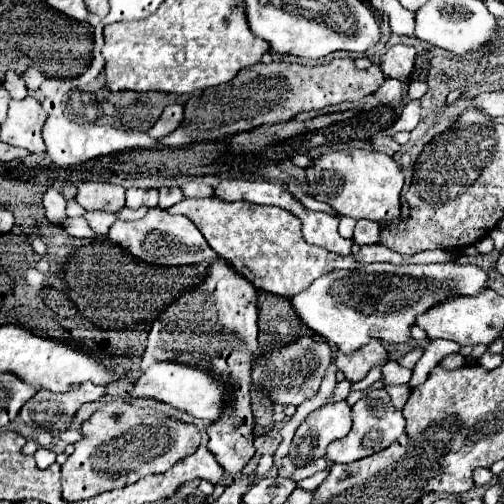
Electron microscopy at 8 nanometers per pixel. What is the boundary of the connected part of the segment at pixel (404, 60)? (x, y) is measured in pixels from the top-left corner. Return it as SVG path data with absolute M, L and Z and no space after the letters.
M393 44L381 54L379 66L387 78L409 80L415 72L415 54L417 54L415 46Z

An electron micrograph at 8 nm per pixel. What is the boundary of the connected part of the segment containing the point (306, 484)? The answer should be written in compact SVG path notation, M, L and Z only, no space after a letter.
M323 470L323 472L317 472L317 474L313 474L313 476L309 476L309 478L305 478L305 480L301 480L297 486L299 488L307 488L307 490L317 490L319 486L321 486L321 482L327 478L327 470Z

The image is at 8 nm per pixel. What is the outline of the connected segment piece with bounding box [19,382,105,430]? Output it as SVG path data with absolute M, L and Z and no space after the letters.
M79 384L63 394L51 394L49 390L39 390L19 412L23 422L37 422L41 430L63 430L71 424L73 414L81 404L97 400L105 394L103 386Z

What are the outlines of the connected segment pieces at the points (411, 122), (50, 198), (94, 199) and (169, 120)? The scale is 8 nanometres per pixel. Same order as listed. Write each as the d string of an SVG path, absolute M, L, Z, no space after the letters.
M411 100L407 106L405 106L405 112L403 116L387 130L387 134L391 136L395 130L407 130L411 132L421 120L421 100Z
M47 186L45 194L43 194L43 206L45 206L45 214L49 218L49 222L53 224L63 224L65 222L65 198L63 194L53 188L53 186Z
M81 182L77 186L77 204L85 210L117 212L125 206L125 188L109 182Z
M173 104L173 106L167 106L161 114L161 118L155 122L153 128L149 128L147 134L151 134L153 138L163 138L167 134L171 134L173 130L179 128L179 124L183 122L183 110L185 106L183 104Z

